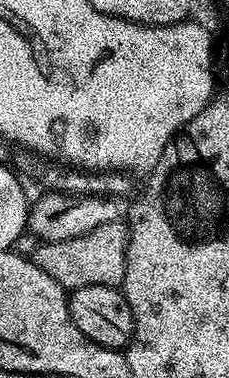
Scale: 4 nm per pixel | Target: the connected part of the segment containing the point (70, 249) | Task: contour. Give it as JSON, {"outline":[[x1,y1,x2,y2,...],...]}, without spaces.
{"outline":[[117,220,110,224,101,224,94,232,86,232,86,236,74,236,70,240,57,242,40,242,32,251,33,262,50,276,50,280,58,280,58,284,66,292,91,286,124,285,124,268,126,266,126,248,128,247,128,227]]}

